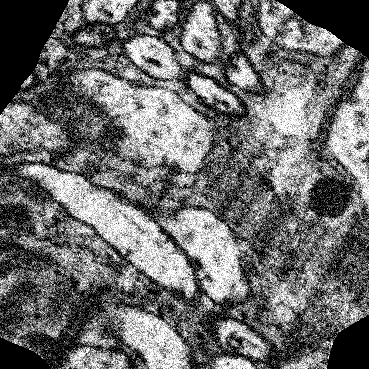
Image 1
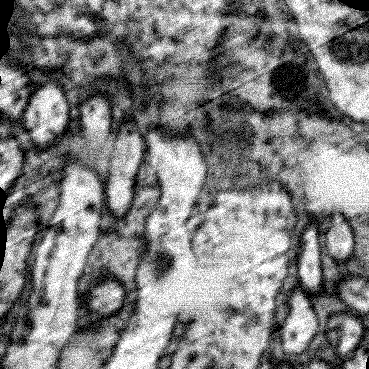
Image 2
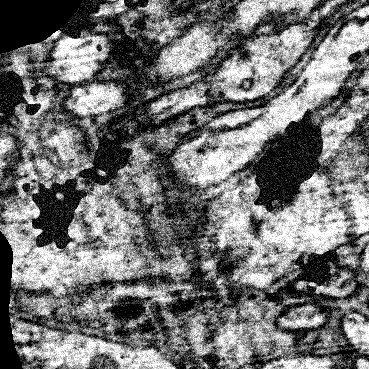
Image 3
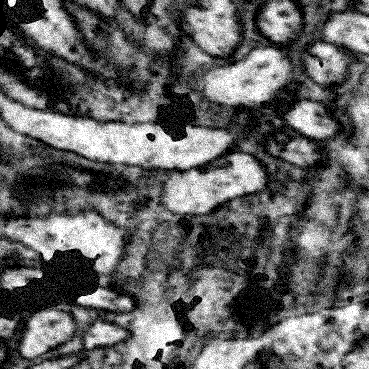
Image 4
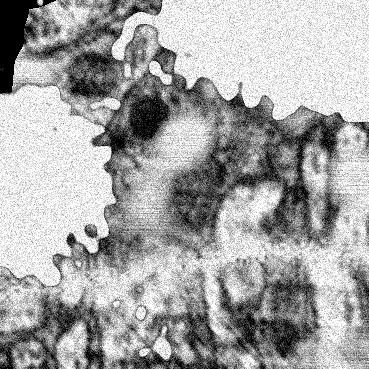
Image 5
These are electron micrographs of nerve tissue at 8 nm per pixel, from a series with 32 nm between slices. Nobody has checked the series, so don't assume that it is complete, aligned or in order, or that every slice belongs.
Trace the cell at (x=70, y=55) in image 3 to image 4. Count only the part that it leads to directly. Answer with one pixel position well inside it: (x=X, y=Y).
(x=328, y=66)

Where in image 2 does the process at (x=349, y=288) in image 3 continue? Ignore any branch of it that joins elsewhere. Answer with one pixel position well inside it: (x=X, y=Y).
(x=309, y=256)

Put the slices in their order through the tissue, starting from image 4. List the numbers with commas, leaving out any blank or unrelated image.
4, 1, 5, 2, 3

